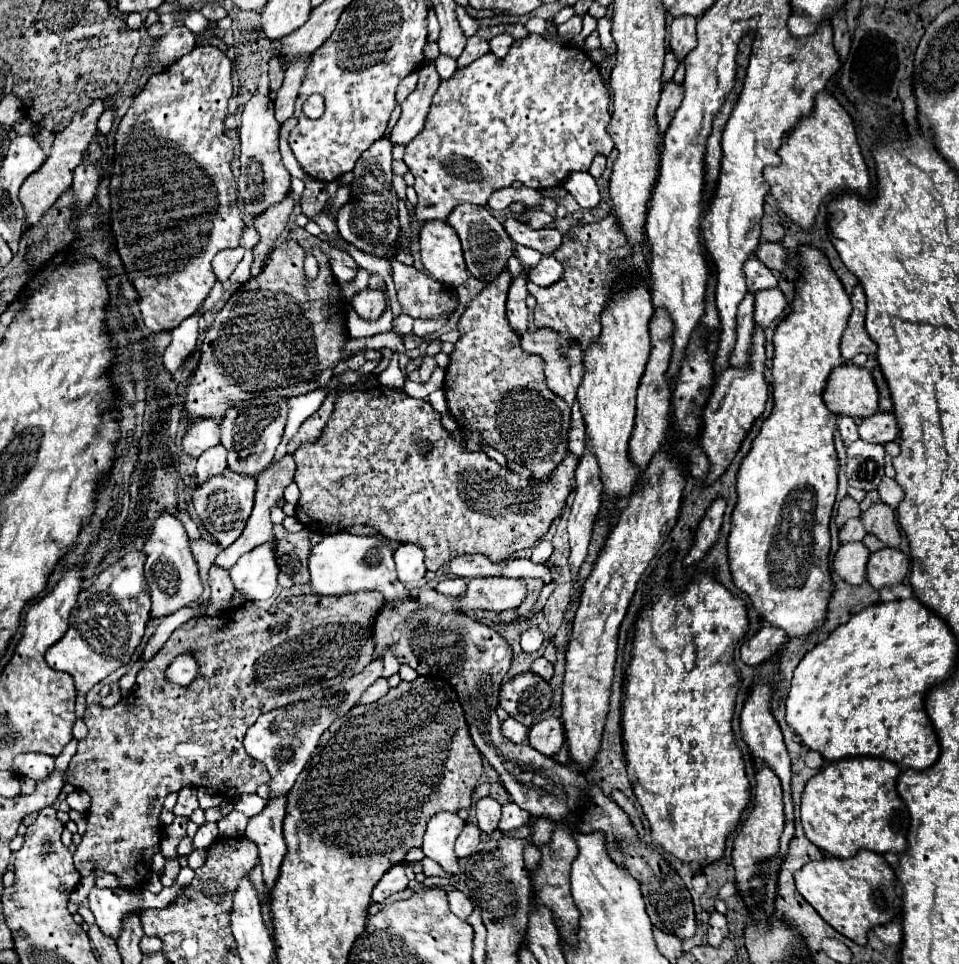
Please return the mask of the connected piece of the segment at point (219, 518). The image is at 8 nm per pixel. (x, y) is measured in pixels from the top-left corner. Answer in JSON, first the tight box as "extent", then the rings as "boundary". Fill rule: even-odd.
{"extent":[192,467,256,549],"boundary":[[[228,467],[224,469],[224,473],[220,473],[218,477],[210,477],[210,481],[204,481],[192,491],[192,503],[202,525],[224,549],[230,543],[234,543],[240,537],[242,529],[246,527],[246,521],[254,505],[254,493],[256,493],[256,479],[242,477],[242,473],[234,473]]]}

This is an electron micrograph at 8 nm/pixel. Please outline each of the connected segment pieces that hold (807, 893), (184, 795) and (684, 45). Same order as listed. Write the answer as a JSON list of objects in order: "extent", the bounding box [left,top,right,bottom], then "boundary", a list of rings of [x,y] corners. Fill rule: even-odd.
[{"extent":[794,849,900,945],"boundary":[[[864,849],[848,859],[824,857],[820,861],[808,861],[794,873],[794,881],[798,893],[816,909],[816,913],[832,929],[858,945],[866,943],[866,933],[872,927],[894,921],[900,911],[894,871],[886,859],[874,851]]]},{"extent":[174,787,198,817],"boundary":[[[184,787],[184,789],[180,789],[180,791],[178,791],[178,801],[176,801],[176,807],[174,807],[174,815],[190,817],[196,807],[198,807],[196,789],[194,789],[194,787]]]},{"extent":[670,17,696,61],"boundary":[[[674,17],[670,25],[670,49],[678,61],[696,47],[696,17]]]}]

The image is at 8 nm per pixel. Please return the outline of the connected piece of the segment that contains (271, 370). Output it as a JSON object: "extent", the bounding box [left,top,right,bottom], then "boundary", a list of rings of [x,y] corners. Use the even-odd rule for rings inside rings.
{"extent":[186,239,348,421],"boundary":[[[288,239],[268,257],[266,275],[270,273],[274,285],[280,283],[290,289],[258,289],[258,279],[252,277],[226,301],[200,347],[202,357],[186,393],[188,421],[198,417],[218,419],[232,403],[258,395],[306,395],[330,381],[334,367],[342,359],[342,347],[348,341],[348,333],[344,333],[346,309],[342,301],[342,319],[332,317],[336,313],[326,301],[338,299],[336,277],[332,275],[328,257],[320,249],[310,249],[310,253],[320,265],[312,289],[302,289],[306,249]]]}

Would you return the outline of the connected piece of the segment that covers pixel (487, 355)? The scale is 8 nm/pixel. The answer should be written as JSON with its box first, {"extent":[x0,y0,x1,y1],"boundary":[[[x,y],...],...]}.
{"extent":[444,269,572,481],"boundary":[[[504,269],[496,281],[486,285],[476,299],[472,299],[458,321],[460,339],[454,343],[454,351],[450,353],[450,365],[446,369],[444,391],[448,399],[448,411],[460,425],[460,429],[470,431],[470,437],[464,439],[466,451],[482,451],[482,443],[504,453],[508,461],[530,469],[532,479],[544,481],[550,479],[552,471],[562,463],[568,455],[568,431],[572,427],[570,405],[562,401],[556,393],[546,389],[544,361],[542,357],[534,357],[520,347],[520,335],[510,327],[506,317],[506,295],[510,287],[510,273]]]}

